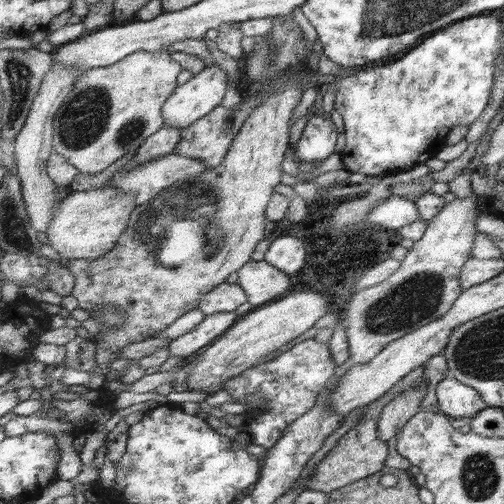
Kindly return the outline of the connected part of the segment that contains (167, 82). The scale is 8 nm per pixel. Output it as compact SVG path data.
M136 51L111 67L90 68L78 75L68 97L58 107L53 120L53 151L81 174L98 174L129 152L141 148L165 126L164 104L178 88L178 74L183 65L171 57L171 51Z

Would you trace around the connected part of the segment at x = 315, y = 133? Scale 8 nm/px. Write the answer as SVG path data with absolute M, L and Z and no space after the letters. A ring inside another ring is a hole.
M314 114L304 128L300 141L293 148L295 160L309 163L325 161L336 153L338 134L331 120Z

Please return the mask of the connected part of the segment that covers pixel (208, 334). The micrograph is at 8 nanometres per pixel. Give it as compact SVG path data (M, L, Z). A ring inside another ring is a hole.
M219 312L206 315L202 322L192 331L183 334L168 343L169 356L182 356L191 359L207 345L224 334L238 319L234 312Z

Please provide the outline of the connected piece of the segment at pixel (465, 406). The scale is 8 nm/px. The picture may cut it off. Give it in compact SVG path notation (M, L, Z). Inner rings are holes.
M451 376L436 384L436 396L439 411L451 418L472 418L489 408L479 392Z

